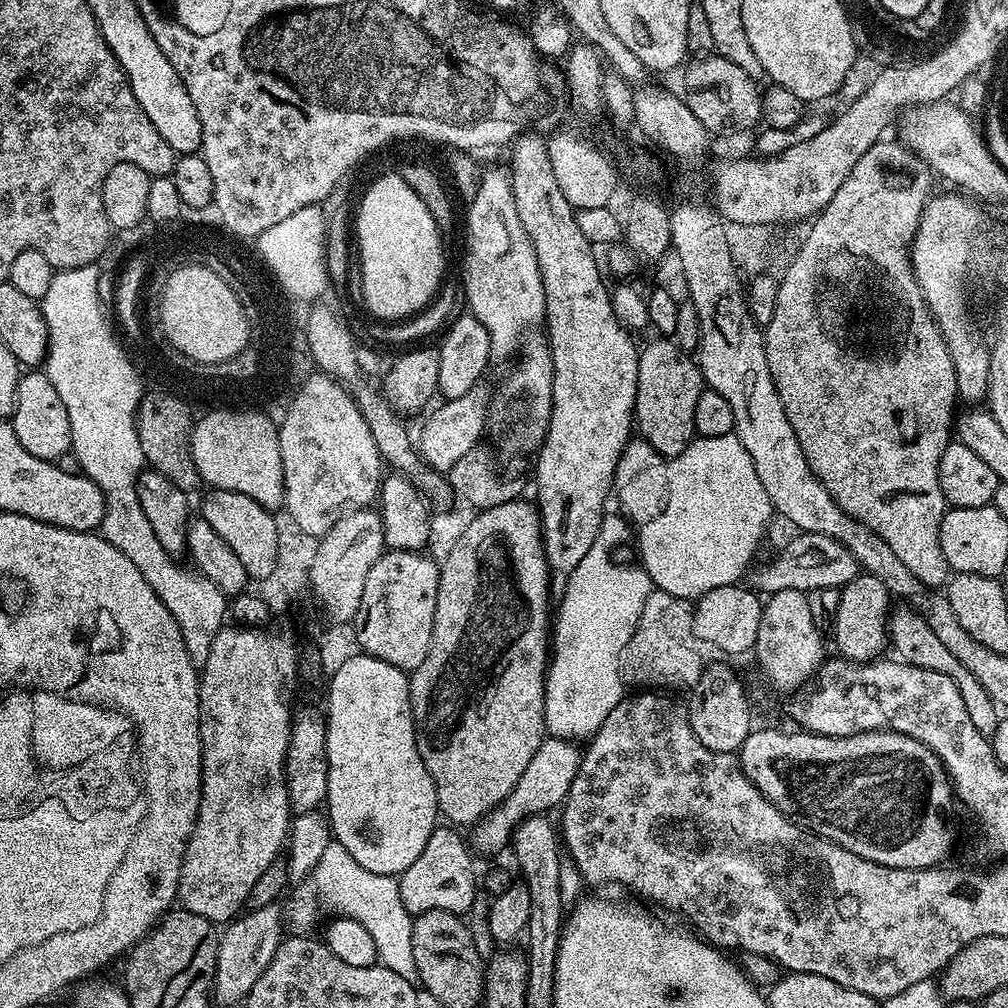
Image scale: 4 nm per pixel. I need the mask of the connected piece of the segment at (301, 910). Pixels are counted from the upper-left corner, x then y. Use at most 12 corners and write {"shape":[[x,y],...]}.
{"shape":[[331,842],[289,895],[308,930],[320,900],[366,926],[379,963],[416,984],[412,913],[395,876]]}

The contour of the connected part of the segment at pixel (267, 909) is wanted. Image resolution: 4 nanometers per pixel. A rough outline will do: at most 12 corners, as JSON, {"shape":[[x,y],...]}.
{"shape":[[275,903],[223,929],[215,1003],[243,1005],[285,935]]}

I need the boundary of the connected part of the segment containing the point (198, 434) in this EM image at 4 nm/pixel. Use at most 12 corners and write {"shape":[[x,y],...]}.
{"shape":[[207,411],[192,453],[209,489],[284,504],[277,421]]}

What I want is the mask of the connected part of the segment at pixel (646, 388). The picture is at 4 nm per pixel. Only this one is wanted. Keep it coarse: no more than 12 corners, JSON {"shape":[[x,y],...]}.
{"shape":[[675,339],[639,349],[634,424],[671,458],[706,385]]}

